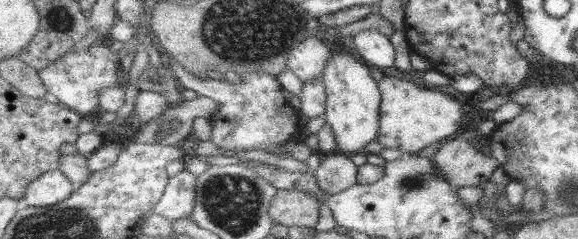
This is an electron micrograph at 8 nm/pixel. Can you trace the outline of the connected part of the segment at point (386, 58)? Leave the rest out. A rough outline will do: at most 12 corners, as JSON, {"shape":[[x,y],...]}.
{"shape":[[378,29],[359,32],[355,53],[368,65],[396,66],[396,48]]}

